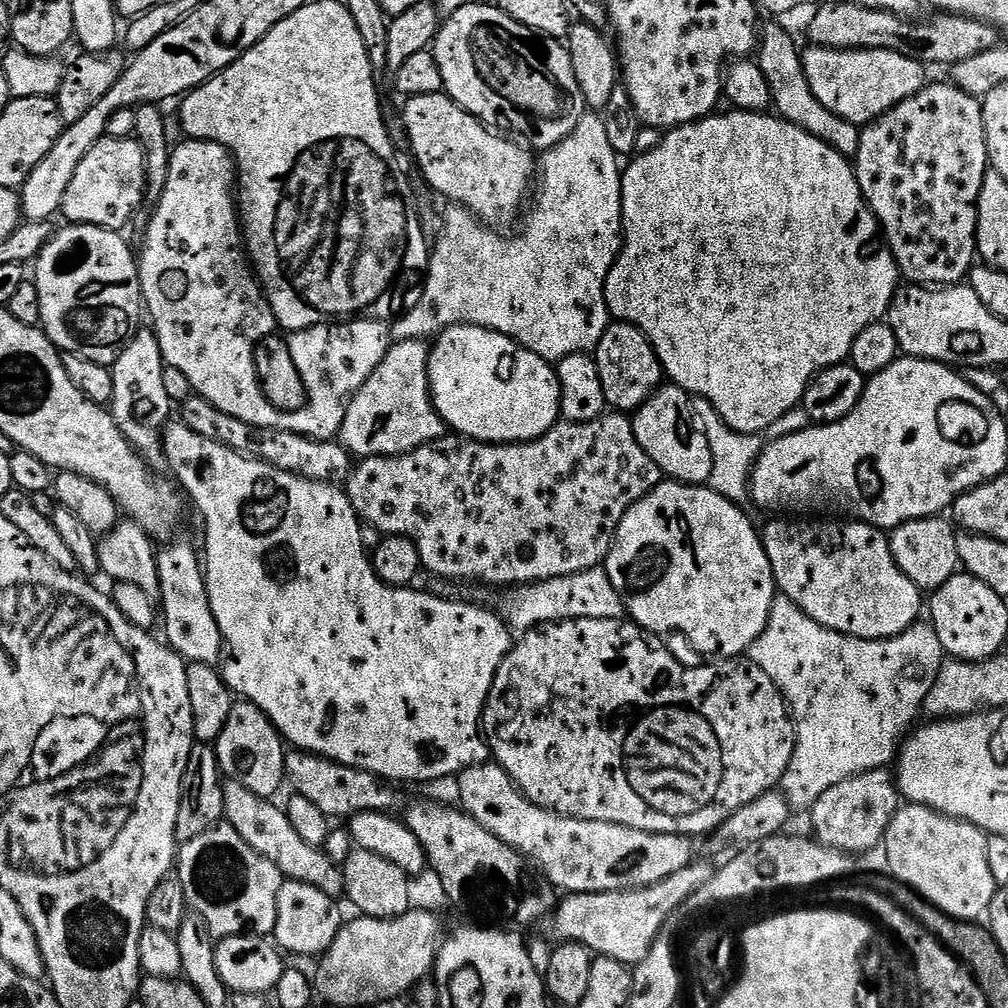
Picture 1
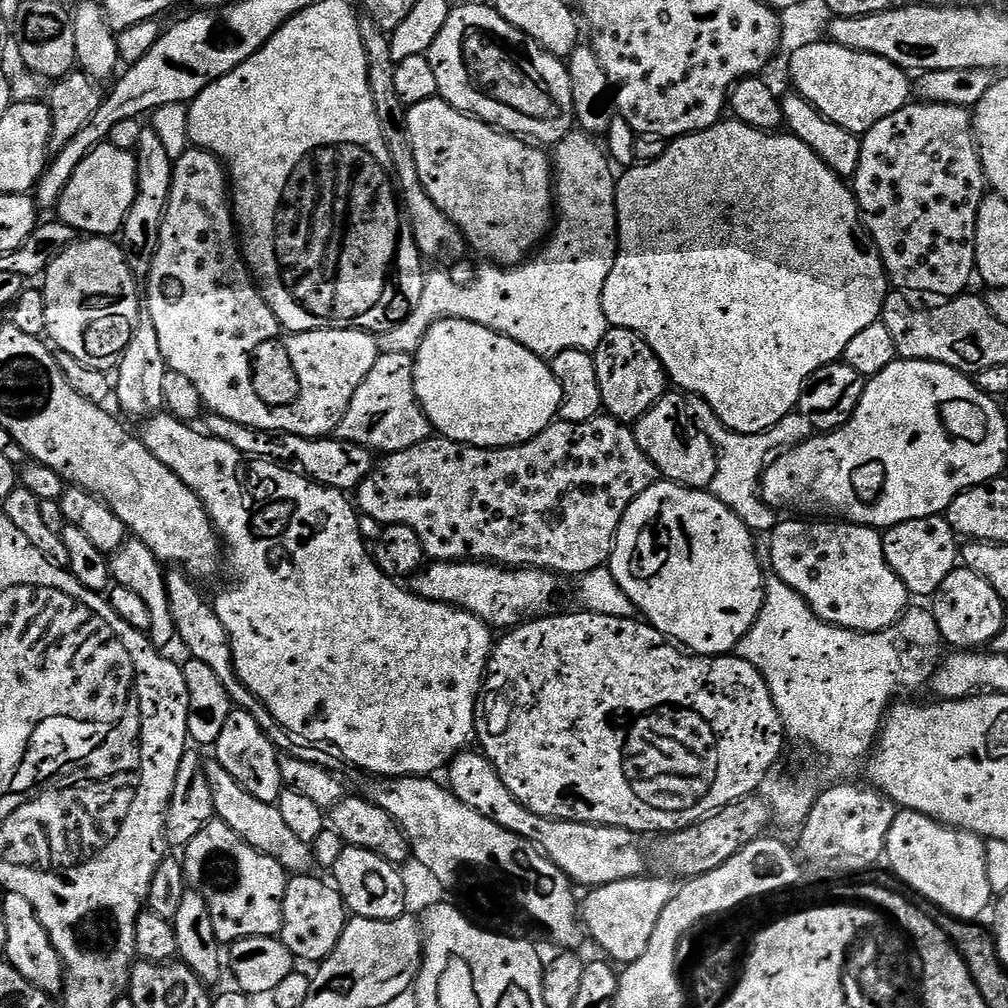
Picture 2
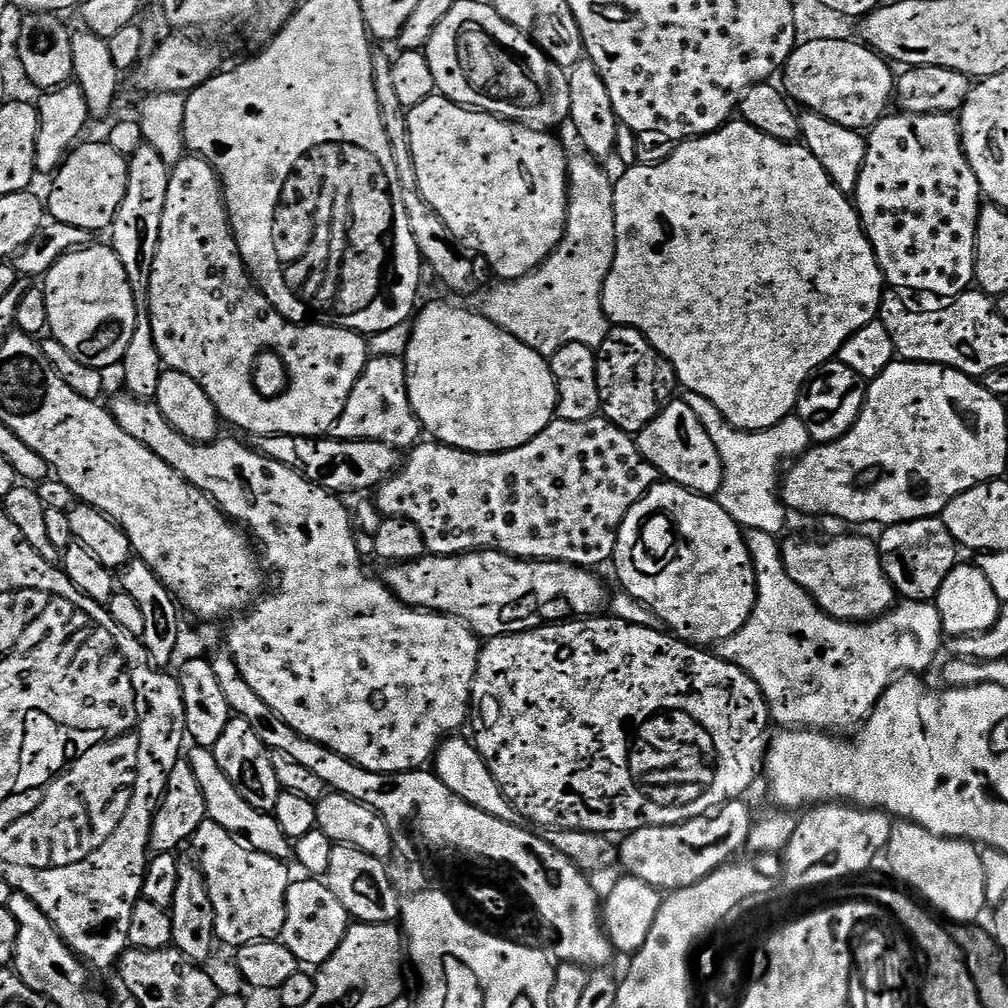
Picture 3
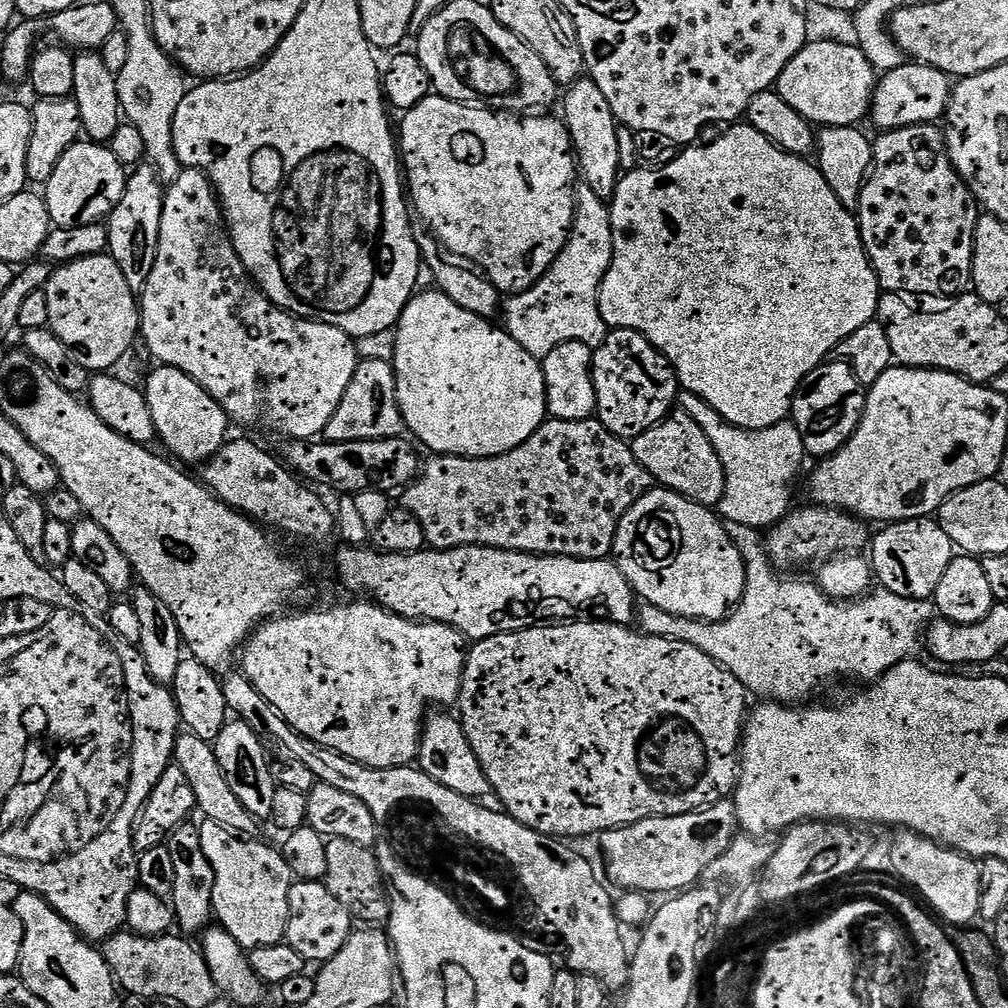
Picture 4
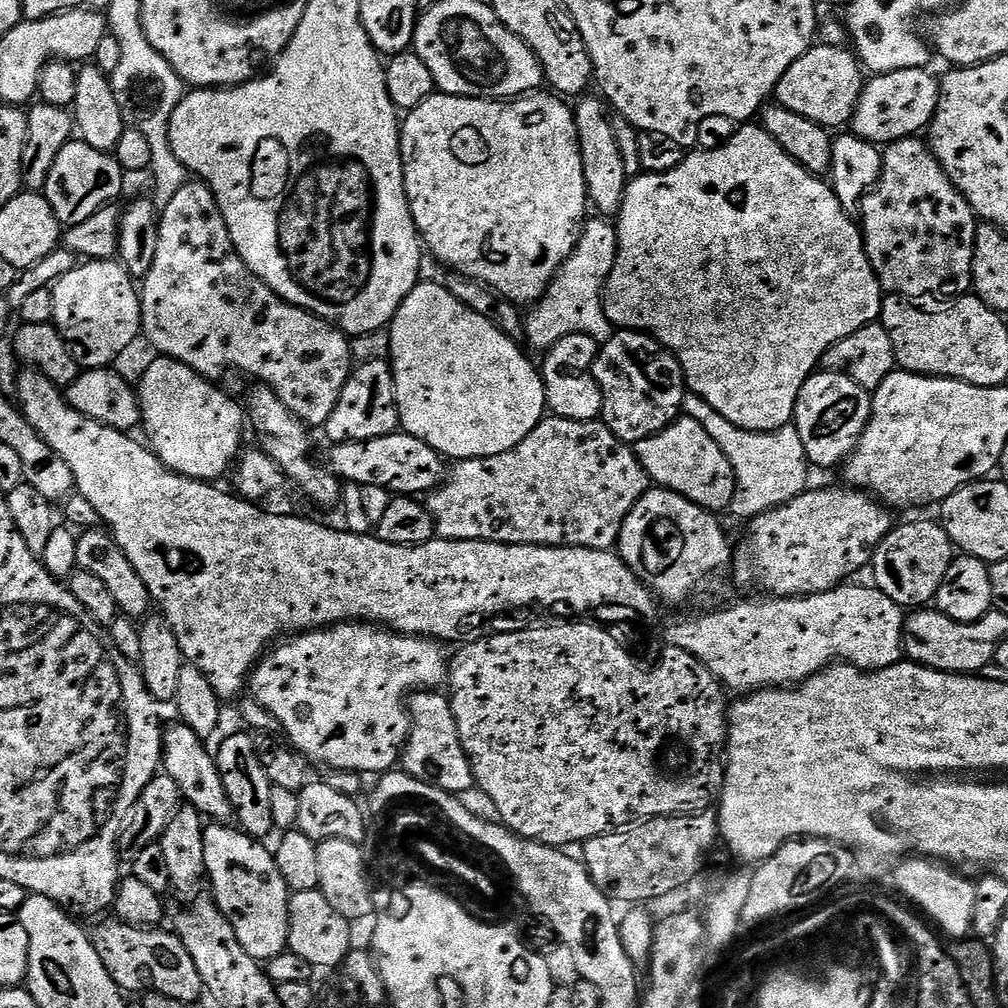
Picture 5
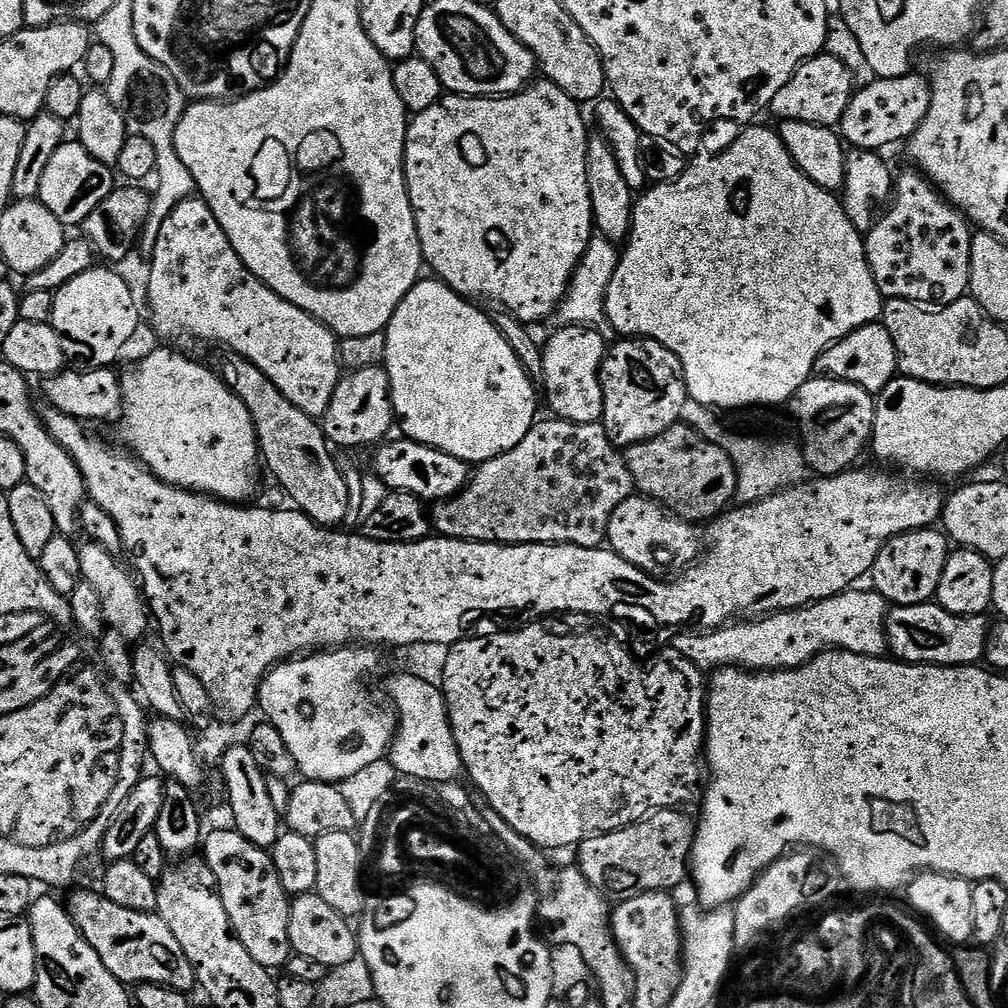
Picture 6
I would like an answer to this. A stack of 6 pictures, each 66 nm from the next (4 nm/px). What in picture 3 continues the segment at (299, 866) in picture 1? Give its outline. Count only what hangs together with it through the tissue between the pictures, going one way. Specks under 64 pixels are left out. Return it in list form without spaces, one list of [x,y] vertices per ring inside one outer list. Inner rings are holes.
[[[193,745],[189,749],[188,759],[194,770],[194,776],[198,779],[198,784],[202,789],[202,798],[206,798],[209,820],[218,822],[218,826],[222,826],[222,830],[235,836],[247,848],[253,848],[254,851],[266,854],[275,860],[288,862],[293,859],[293,841],[282,834],[282,826],[278,826],[276,817],[271,812],[254,810],[254,806],[250,806],[250,802],[246,802],[246,798],[242,798],[242,794],[238,794],[234,784],[218,766],[217,759],[214,758],[211,749]]]

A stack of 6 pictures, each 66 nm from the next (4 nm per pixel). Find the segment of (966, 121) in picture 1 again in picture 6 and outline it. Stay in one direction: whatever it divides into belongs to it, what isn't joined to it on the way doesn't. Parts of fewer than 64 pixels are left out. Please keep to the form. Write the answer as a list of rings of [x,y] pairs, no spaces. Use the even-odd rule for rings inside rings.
[[[919,171],[904,172],[895,177],[894,195],[876,225],[864,236],[864,249],[881,296],[888,300],[913,300],[921,306],[943,306],[961,300],[970,282],[970,246],[973,225],[959,212],[936,185]]]

